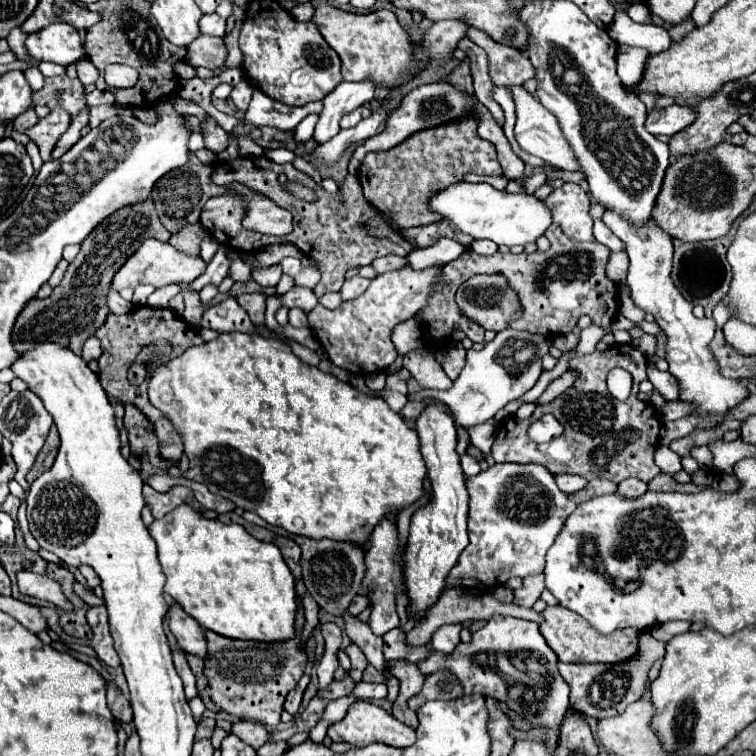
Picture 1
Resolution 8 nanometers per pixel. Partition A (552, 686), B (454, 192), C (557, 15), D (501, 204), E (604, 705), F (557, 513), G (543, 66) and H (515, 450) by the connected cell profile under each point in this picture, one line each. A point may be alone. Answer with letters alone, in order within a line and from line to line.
A
B D
C G
E
F
H

